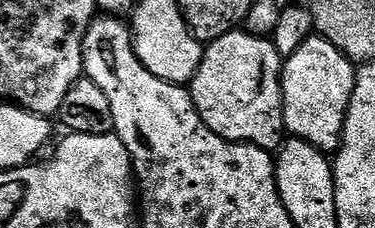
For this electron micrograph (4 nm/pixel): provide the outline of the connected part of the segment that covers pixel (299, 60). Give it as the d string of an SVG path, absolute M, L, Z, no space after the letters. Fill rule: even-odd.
M312 37L297 49L297 53L286 56L283 65L283 126L288 136L304 139L318 151L335 153L343 141L343 126L347 120L347 110L353 97L356 64L340 53L332 43L322 37Z

